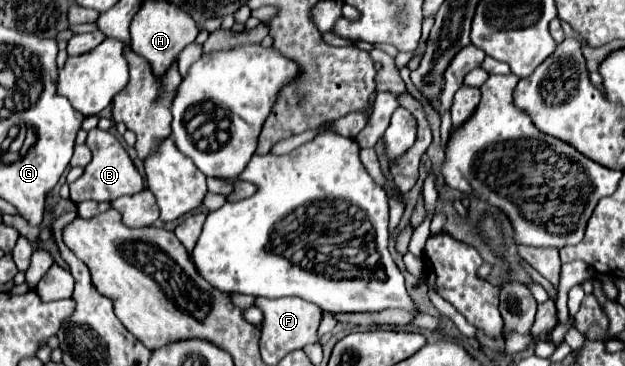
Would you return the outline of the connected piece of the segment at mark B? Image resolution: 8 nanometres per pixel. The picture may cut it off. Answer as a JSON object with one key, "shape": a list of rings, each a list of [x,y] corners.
{"shape":[[[97,127],[93,131],[89,131],[87,147],[93,151],[93,159],[85,167],[85,173],[75,183],[69,185],[69,189],[71,189],[69,197],[73,203],[81,203],[87,199],[91,199],[91,201],[115,201],[121,195],[135,195],[135,193],[145,189],[143,177],[135,169],[127,151],[121,147],[117,137],[113,137],[109,131],[101,131]]]}

